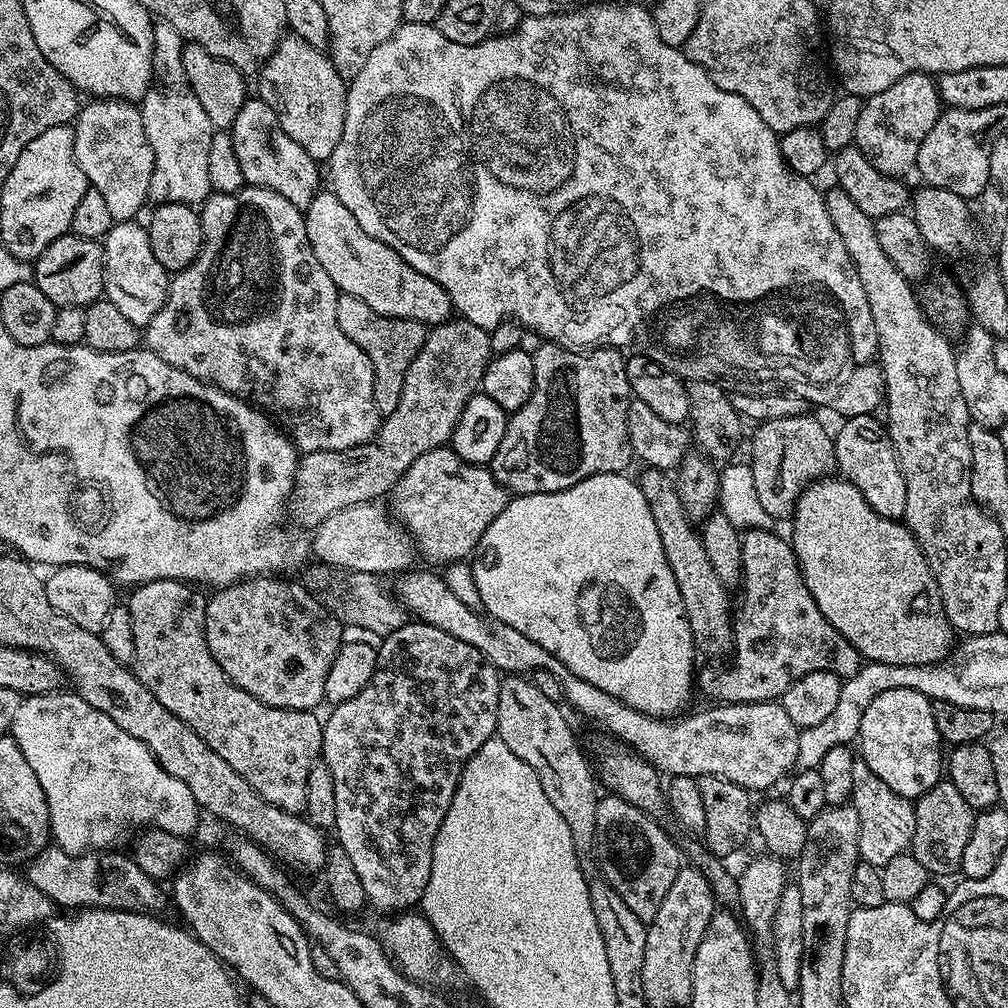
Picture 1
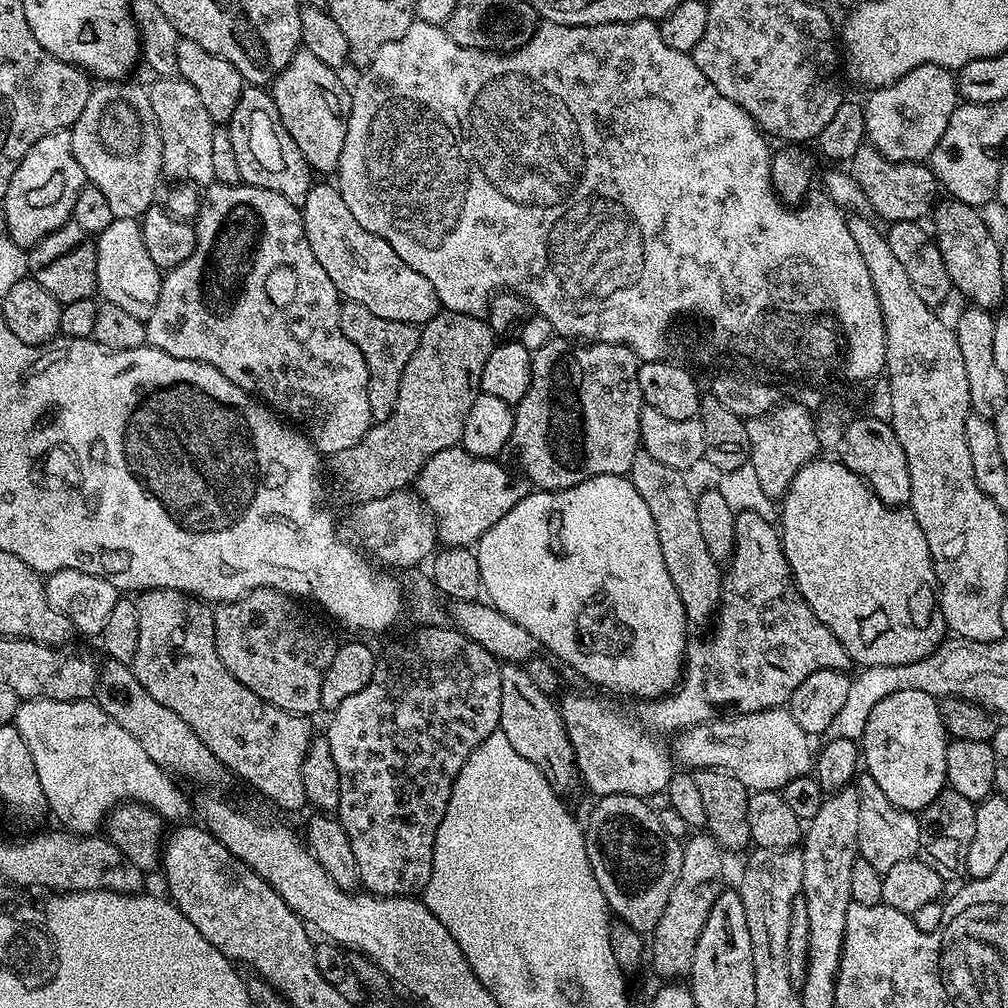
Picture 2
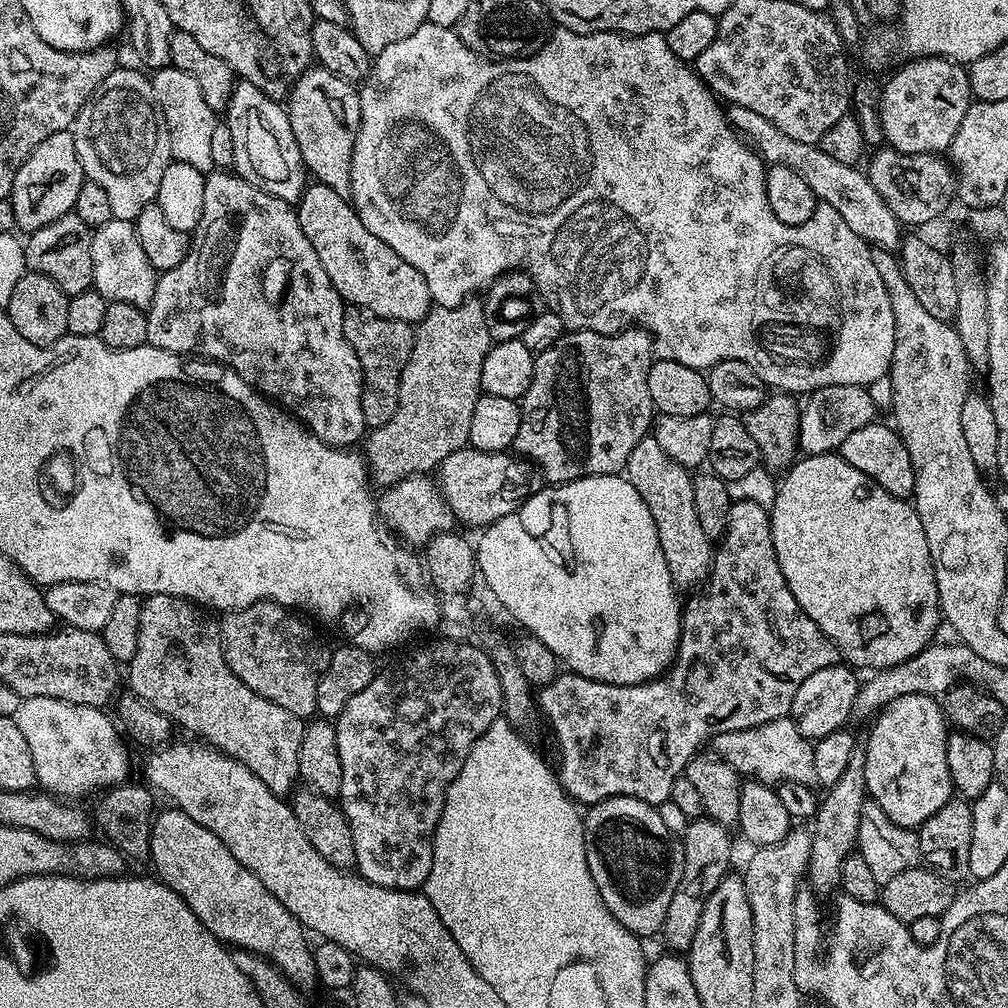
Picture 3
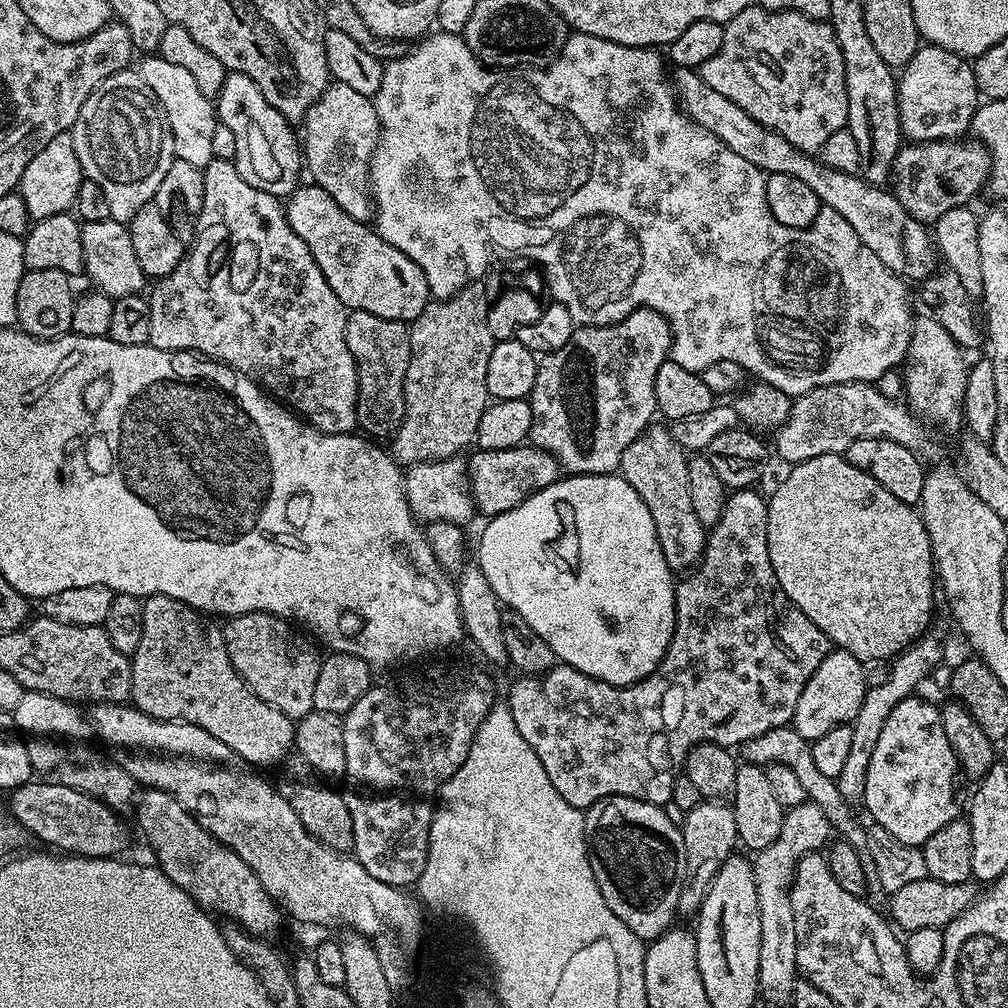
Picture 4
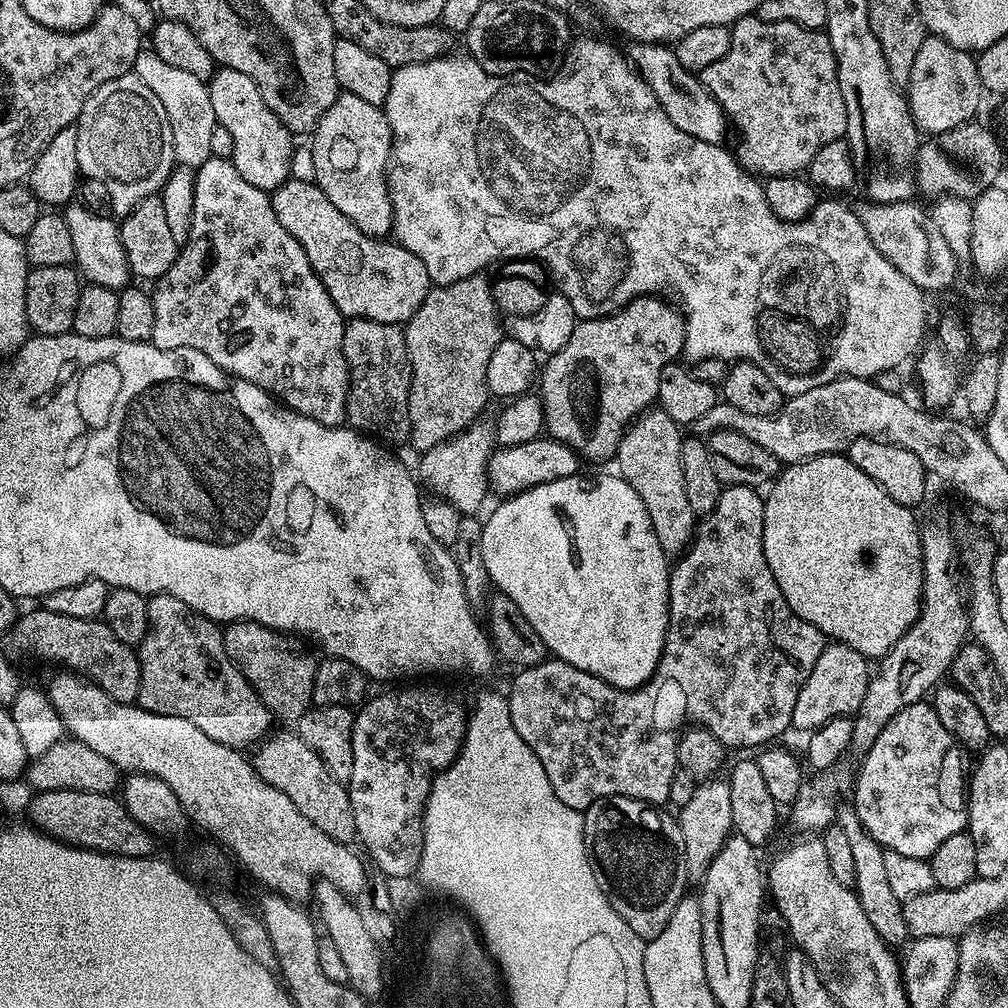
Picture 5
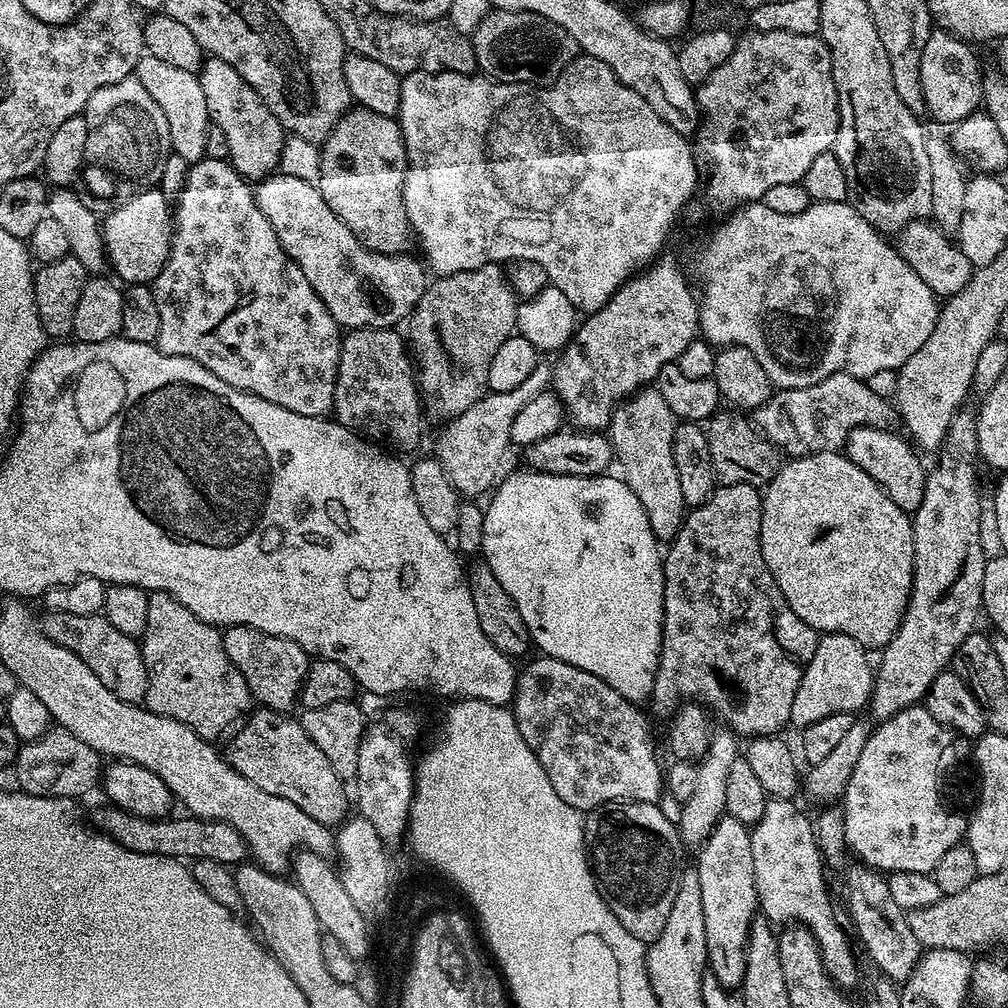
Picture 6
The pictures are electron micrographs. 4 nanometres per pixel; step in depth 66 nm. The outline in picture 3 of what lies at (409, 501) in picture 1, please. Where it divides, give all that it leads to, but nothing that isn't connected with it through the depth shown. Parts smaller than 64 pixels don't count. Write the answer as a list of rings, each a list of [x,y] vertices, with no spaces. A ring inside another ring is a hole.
[[[474,447],[459,448],[440,464],[438,469],[440,493],[461,525],[469,524],[483,530],[495,520],[506,518],[545,487],[540,469],[531,460],[517,458],[508,452],[483,452]]]

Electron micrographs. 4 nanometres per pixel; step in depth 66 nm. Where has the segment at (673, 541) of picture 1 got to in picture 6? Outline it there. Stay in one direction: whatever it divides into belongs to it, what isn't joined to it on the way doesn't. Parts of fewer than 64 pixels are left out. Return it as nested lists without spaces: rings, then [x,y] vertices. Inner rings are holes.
[[[649,386],[621,400],[619,406],[612,411],[612,421],[606,429],[606,435],[612,441],[615,463],[624,484],[634,490],[638,502],[642,502],[642,510],[646,510],[646,518],[650,518],[650,530],[654,530],[657,541],[668,542],[678,534],[686,515],[686,505],[682,498],[682,486],[678,479],[678,469],[674,466],[674,430],[678,421],[676,415],[666,406],[662,394],[654,386]]]

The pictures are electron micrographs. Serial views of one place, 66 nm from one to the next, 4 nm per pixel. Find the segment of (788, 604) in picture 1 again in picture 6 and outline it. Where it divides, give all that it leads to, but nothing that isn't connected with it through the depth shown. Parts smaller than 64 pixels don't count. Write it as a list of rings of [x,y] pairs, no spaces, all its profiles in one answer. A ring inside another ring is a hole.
[[[726,484],[717,487],[706,503],[691,509],[685,515],[678,534],[672,537],[663,553],[664,561],[664,633],[660,643],[659,675],[664,676],[689,701],[703,706],[709,713],[720,715],[719,723],[735,732],[737,737],[775,736],[790,724],[790,709],[794,706],[794,694],[798,694],[798,682],[802,682],[804,668],[814,658],[818,634],[786,602],[782,590],[778,590],[778,582],[774,582],[774,574],[766,566],[766,558],[762,558],[760,531],[762,530],[762,492],[755,484]],[[543,654],[537,657],[537,660],[529,659],[529,664],[519,669],[510,711],[525,749],[542,762],[542,770],[546,770],[546,778],[550,778],[550,786],[554,786],[558,798],[577,810],[591,810],[617,802],[657,803],[665,791],[664,772],[656,757],[652,728],[636,709],[639,707],[631,700],[614,698],[612,688],[606,686],[602,678],[594,678],[594,674],[586,674],[586,670],[570,666],[570,662],[558,662],[558,658]]]

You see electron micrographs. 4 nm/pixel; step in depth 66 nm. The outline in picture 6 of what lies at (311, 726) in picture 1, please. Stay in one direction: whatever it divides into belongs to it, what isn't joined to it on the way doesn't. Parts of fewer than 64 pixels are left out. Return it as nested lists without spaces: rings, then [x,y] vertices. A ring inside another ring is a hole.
[[[152,592],[148,601],[148,625],[142,637],[148,675],[143,707],[190,726],[203,740],[215,741],[219,732],[227,733],[253,707],[246,678],[230,662],[217,625],[202,622],[202,618],[190,614],[182,602],[165,592]]]

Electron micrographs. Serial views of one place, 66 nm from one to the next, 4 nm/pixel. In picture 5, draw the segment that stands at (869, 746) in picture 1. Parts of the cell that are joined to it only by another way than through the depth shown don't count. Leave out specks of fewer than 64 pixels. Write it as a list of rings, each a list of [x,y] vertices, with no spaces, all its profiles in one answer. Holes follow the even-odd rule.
[[[928,702],[906,706],[886,722],[886,730],[878,734],[874,746],[859,761],[850,796],[862,826],[875,844],[906,854],[906,858],[931,861],[946,838],[967,829],[967,811],[963,807],[951,808],[940,793],[944,755],[953,744],[951,734]]]

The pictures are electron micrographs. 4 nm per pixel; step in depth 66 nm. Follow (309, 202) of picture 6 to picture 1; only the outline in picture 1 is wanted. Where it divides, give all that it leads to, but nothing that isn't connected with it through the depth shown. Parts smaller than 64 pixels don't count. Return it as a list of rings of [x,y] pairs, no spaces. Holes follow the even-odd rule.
[[[332,191],[317,192],[307,208],[303,209],[303,214],[306,238],[310,242],[314,258],[318,258],[318,262],[322,262],[322,270],[326,270],[326,274],[330,274],[334,286],[343,295],[362,298],[362,302],[366,302],[366,306],[370,306],[370,310],[383,316],[399,320],[416,320],[425,326],[445,324],[453,315],[454,309],[446,290],[442,290],[442,286],[438,286],[438,282],[434,282],[434,278],[430,278],[426,274],[418,274],[418,270],[414,270],[414,266],[410,266],[410,262],[406,262],[398,253],[390,250],[390,246],[386,246],[386,242],[378,242],[378,238],[370,238],[370,234],[366,234],[366,230],[362,230],[362,226],[358,226],[358,218],[354,218],[354,214],[350,214],[350,210],[346,210],[346,206],[342,206],[342,202],[338,202],[338,198]]]

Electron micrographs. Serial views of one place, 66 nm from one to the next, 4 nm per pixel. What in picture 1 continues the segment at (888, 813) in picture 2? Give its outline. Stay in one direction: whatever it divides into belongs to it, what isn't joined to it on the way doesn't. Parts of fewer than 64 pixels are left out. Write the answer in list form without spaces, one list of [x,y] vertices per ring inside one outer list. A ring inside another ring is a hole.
[[[862,758],[854,762],[854,790],[850,802],[854,810],[858,810],[858,850],[863,863],[881,869],[890,858],[898,858],[911,849],[916,817],[913,801],[894,794],[894,790],[890,790],[890,786],[886,786],[886,782],[882,782]]]

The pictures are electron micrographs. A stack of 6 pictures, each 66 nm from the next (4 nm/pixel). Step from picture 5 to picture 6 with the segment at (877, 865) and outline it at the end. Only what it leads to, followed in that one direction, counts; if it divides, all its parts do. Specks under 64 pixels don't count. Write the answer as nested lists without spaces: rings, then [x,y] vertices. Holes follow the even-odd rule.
[[[852,862],[849,863],[843,876],[844,884],[848,887],[848,916],[852,919],[853,924],[851,927],[854,929],[855,937],[857,934],[861,944],[868,951],[869,958],[876,963],[873,964],[875,971],[881,972],[883,976],[887,976],[893,982],[905,981],[920,960],[922,949],[918,938],[914,938],[914,930],[910,930],[908,913],[902,906],[898,906],[898,902],[894,902],[894,898],[890,894],[890,886],[885,873],[877,872],[863,863]]]

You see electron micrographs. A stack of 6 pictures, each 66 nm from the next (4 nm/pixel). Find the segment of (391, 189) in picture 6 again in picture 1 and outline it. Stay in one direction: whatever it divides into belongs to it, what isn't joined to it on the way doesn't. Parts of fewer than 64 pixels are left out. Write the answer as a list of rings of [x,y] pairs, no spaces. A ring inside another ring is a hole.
[[[285,34],[280,37],[280,44],[274,50],[272,57],[261,67],[258,79],[260,79],[259,99],[264,100],[266,106],[274,110],[274,114],[278,114],[280,129],[290,134],[290,138],[294,138],[294,142],[298,142],[298,146],[302,146],[302,150],[306,150],[306,154],[310,154],[312,160],[317,162],[331,160],[334,146],[338,146],[338,138],[342,138],[348,97],[348,84],[345,77],[338,74],[331,59],[321,49],[310,46],[310,42]]]

